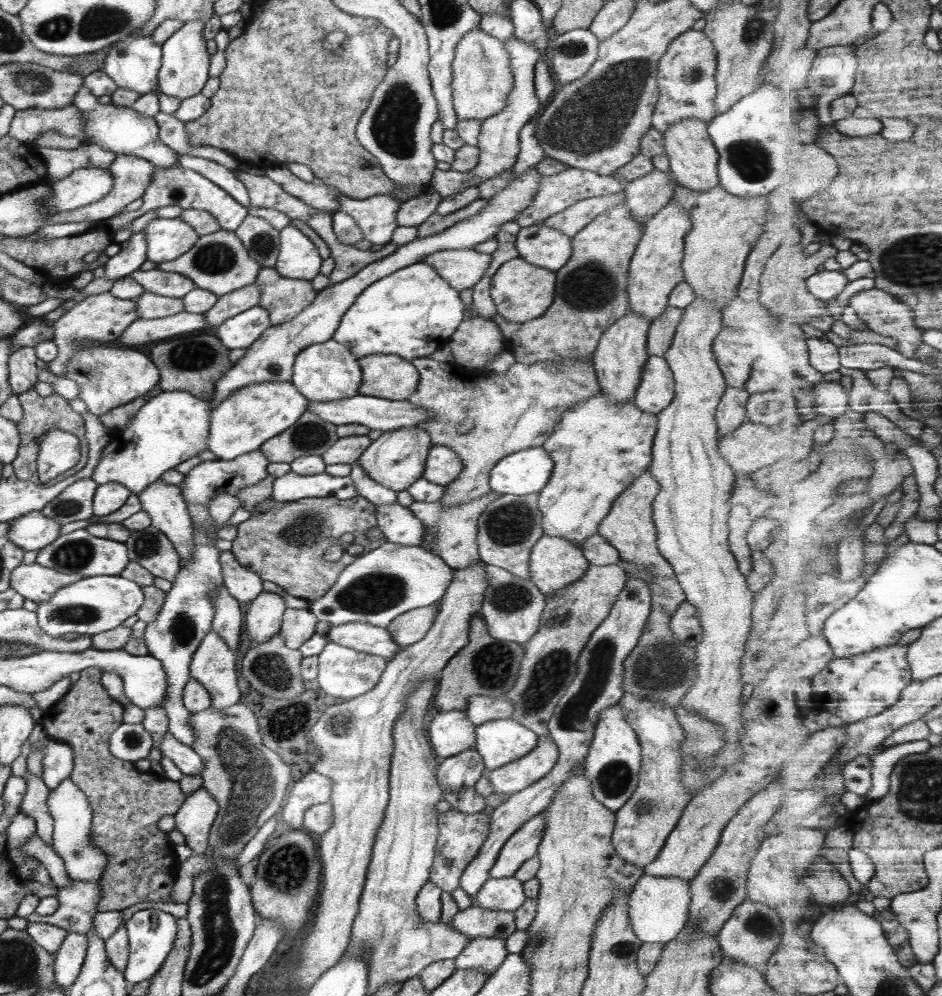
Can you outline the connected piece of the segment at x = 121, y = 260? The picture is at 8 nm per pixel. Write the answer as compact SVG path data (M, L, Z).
M140 231L131 235L126 248L122 246L121 251L108 259L103 266L105 271L102 277L114 282L132 274L145 260L147 260L147 242L145 232Z

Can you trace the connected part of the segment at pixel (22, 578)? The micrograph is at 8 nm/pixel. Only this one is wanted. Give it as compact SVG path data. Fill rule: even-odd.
M23 562L11 575L10 586L25 600L48 602L60 588L82 580L80 574L63 574L34 562Z

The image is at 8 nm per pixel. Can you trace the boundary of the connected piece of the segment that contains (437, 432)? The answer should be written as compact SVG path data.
M430 357L415 358L411 363L419 372L419 383L417 391L407 400L431 414L431 420L421 426L430 435L432 444L452 448L463 464L463 471L457 479L446 486L447 490L440 500L443 506L456 506L486 496L491 491L490 471L501 458L530 447L543 446L563 412L601 392L592 360L570 358L556 363L540 361L530 365L515 362L502 374L472 371Z

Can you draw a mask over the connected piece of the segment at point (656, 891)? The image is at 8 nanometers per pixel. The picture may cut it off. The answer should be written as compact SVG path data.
M642 875L629 894L628 916L634 934L643 943L674 940L687 923L690 901L689 884L682 878Z

